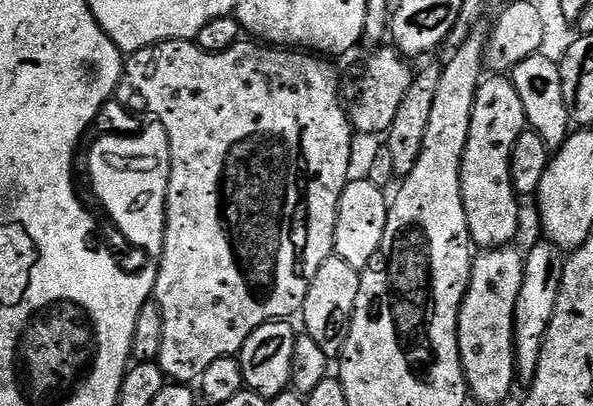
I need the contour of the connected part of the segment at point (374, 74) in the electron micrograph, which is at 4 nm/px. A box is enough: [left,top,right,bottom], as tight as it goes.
[340,46,416,136]

